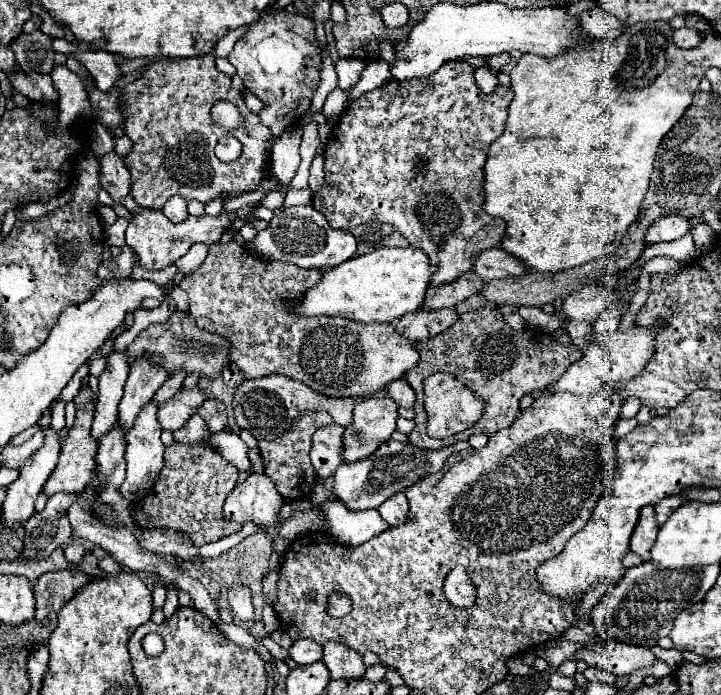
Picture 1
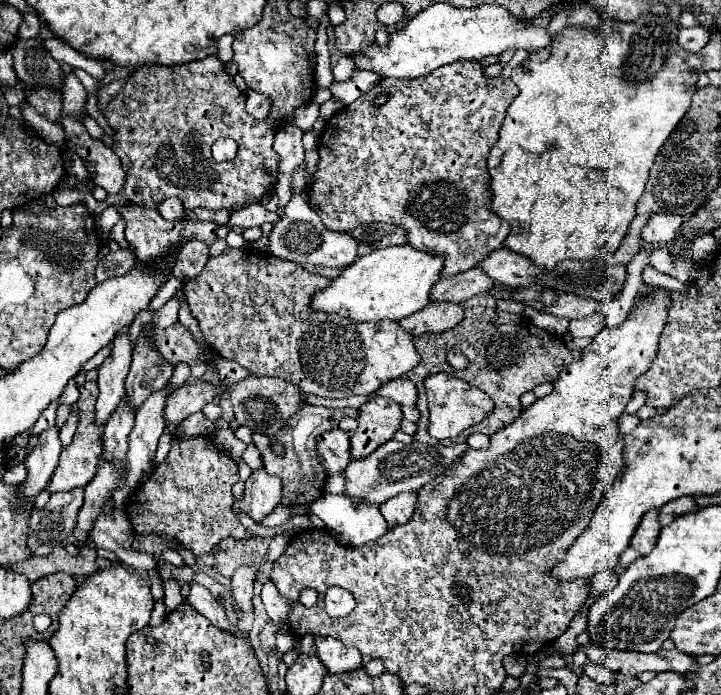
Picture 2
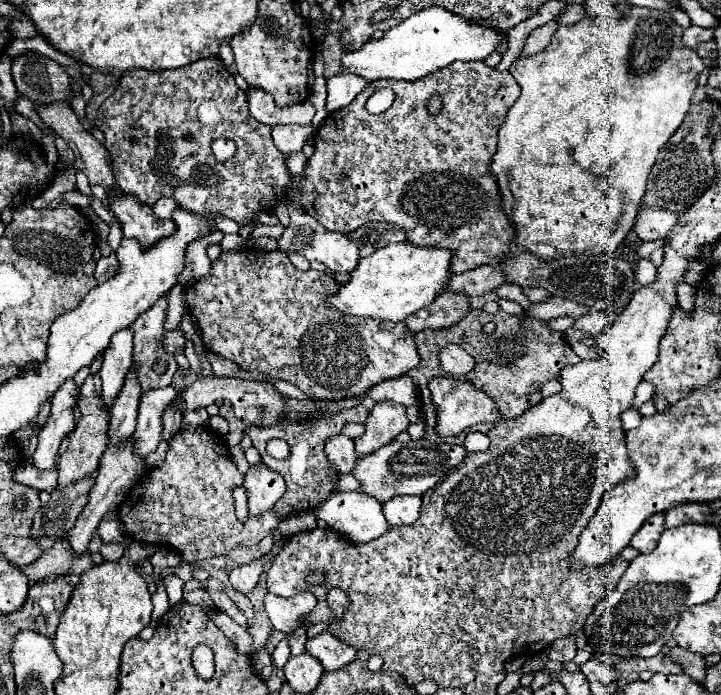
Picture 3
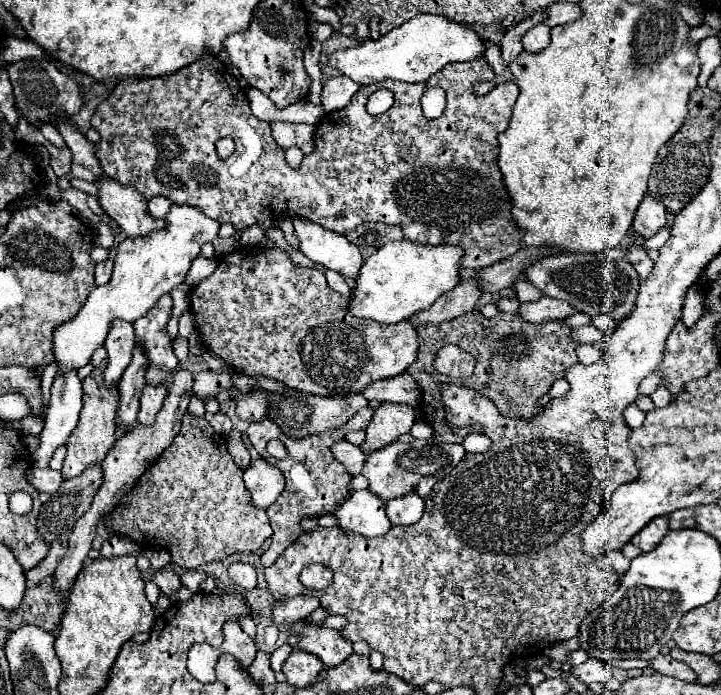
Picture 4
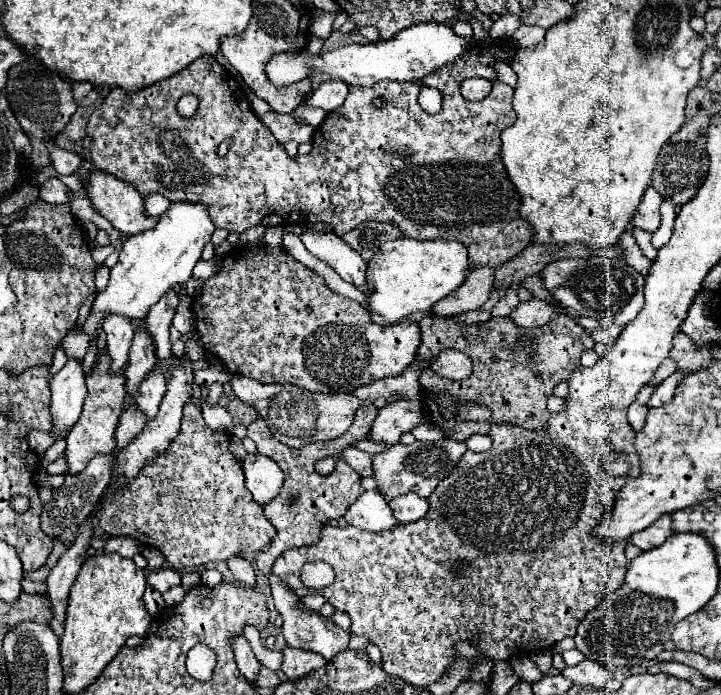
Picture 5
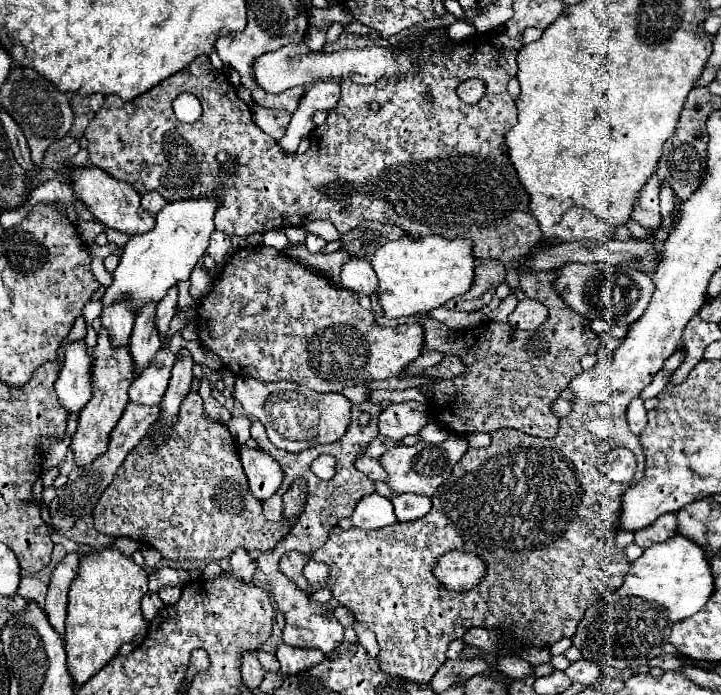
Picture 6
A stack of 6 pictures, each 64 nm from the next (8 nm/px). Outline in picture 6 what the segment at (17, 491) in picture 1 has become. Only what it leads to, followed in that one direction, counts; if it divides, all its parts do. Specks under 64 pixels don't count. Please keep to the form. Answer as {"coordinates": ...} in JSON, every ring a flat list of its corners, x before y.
{"coordinates":[[86,340,68,342,64,350,64,366,56,380,58,400,68,408,68,412,80,412,88,404,92,396,90,368,92,358]]}

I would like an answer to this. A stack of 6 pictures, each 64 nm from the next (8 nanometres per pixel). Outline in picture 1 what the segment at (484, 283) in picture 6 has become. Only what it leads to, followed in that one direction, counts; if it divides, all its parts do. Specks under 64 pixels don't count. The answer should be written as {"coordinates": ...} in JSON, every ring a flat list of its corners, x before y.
{"coordinates":[[438,308,438,310,416,310,408,316,402,316,396,322,396,330,404,334,408,340,422,340,436,336,450,326,454,326,458,320,456,308]]}

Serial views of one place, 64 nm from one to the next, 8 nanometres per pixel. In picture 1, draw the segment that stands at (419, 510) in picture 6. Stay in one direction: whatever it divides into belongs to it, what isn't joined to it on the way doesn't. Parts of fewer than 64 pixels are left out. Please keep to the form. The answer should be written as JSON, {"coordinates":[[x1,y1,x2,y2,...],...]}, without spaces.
{"coordinates":[[400,492,400,494,388,498,384,504,380,504,378,512,390,526,400,526,408,518,408,508,410,508,408,498,404,492]]}

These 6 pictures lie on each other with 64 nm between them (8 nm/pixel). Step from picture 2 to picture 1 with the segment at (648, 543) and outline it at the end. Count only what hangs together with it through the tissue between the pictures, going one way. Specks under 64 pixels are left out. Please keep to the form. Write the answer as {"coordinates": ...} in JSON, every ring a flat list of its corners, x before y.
{"coordinates":[[648,506,648,508,642,508,642,514,640,514,640,520,638,520,638,526,630,538,630,550,636,552,638,556,642,556,642,560,648,562,648,556,650,556,650,548,654,546,656,542,656,534,658,534,658,522,656,522,656,514,654,514,654,508]]}

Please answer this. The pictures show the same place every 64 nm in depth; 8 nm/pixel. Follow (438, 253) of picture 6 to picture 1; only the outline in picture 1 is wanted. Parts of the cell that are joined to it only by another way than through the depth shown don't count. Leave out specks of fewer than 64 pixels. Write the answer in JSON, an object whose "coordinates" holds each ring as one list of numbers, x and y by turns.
{"coordinates":[[412,246,380,248,380,250,374,250,364,256,354,256,352,260,346,260,344,264,324,272,320,284,310,288,296,306,290,306,290,312,296,312,300,316,342,316,342,318,366,322,366,324,368,322,394,322,408,312,416,312,424,304,426,288,436,270,438,268,434,264,430,264,428,256,424,252,420,252,418,248,412,248]]}

